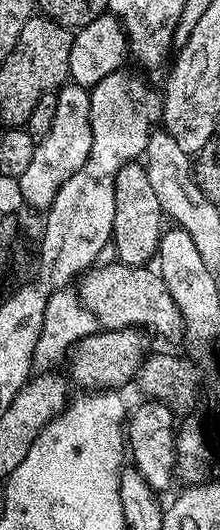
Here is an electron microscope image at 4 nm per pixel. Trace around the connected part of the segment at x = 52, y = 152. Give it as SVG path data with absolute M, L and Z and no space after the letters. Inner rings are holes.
M80 82L65 83L56 92L54 122L50 126L50 134L38 141L26 174L19 177L22 198L28 208L48 210L62 184L86 162L91 148L90 98L89 89Z

